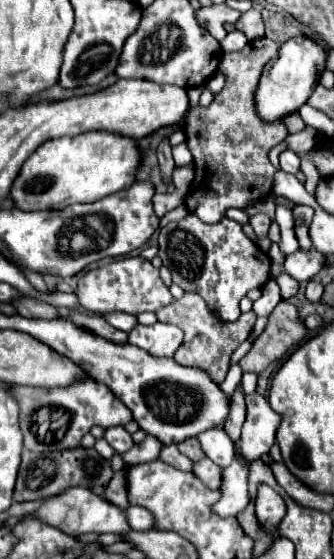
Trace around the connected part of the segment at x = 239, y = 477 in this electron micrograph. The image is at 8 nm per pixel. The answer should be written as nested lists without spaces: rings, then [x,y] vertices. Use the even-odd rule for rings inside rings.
[[[234,457],[232,465],[224,469],[222,485],[218,491],[220,491],[220,501],[216,501],[212,509],[216,509],[220,517],[236,517],[250,503],[248,467],[238,463],[238,457]]]

